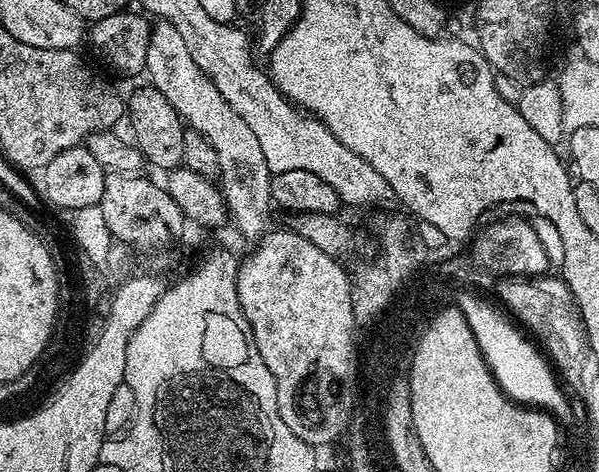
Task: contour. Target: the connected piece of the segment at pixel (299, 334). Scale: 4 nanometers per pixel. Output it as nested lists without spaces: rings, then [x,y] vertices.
[[[288,229],[270,230],[256,244],[257,247],[250,253],[246,259],[240,260],[237,268],[237,296],[239,297],[239,305],[243,309],[245,319],[249,323],[249,330],[253,343],[259,349],[259,357],[263,357],[263,361],[267,364],[267,369],[271,369],[271,377],[275,377],[275,389],[281,396],[279,404],[279,417],[283,417],[287,427],[295,433],[295,437],[299,437],[303,442],[308,443],[314,449],[322,449],[328,443],[333,443],[337,438],[344,436],[350,430],[353,415],[353,386],[357,383],[357,343],[353,340],[353,329],[358,323],[352,313],[351,301],[351,279],[345,273],[342,265],[338,260],[332,259],[327,253],[323,253],[323,249],[319,249],[315,245],[311,245],[311,241],[307,241],[303,237],[299,237],[294,231]]]

